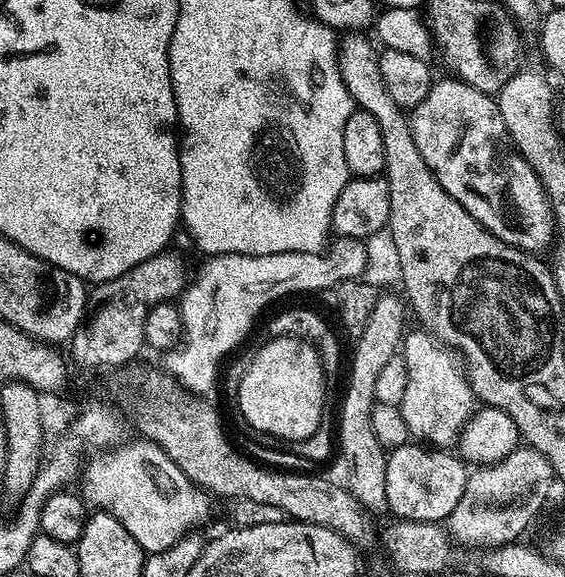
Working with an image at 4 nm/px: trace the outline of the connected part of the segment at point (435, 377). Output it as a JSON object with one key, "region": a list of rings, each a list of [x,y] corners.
{"region":[[[409,343],[405,347],[409,381],[405,381],[405,397],[401,404],[405,425],[412,440],[422,441],[435,449],[454,448],[463,434],[464,427],[477,411],[475,393],[466,374],[459,373],[455,379],[455,395],[454,389],[447,387],[442,373],[435,371],[433,364],[423,363],[423,355],[419,352],[418,345]]]}

